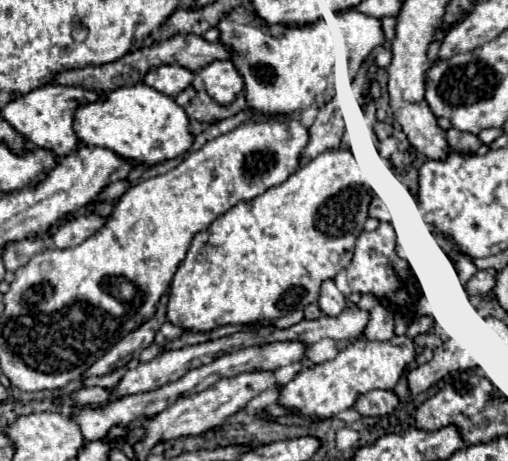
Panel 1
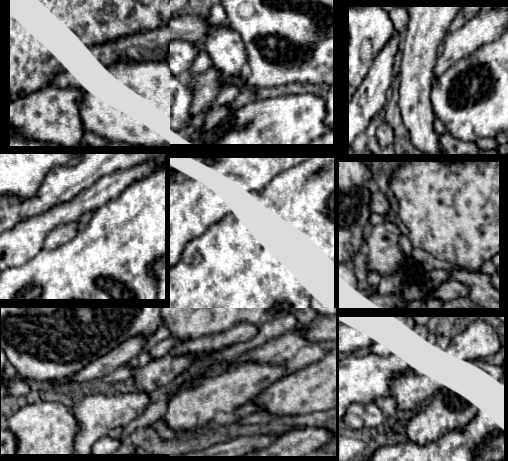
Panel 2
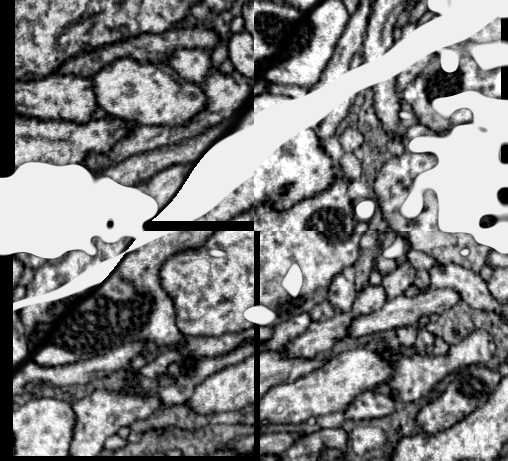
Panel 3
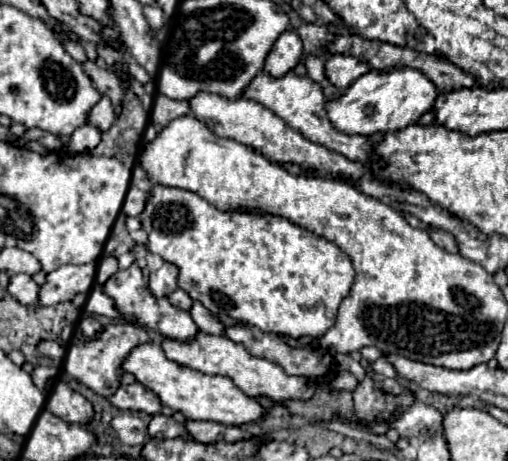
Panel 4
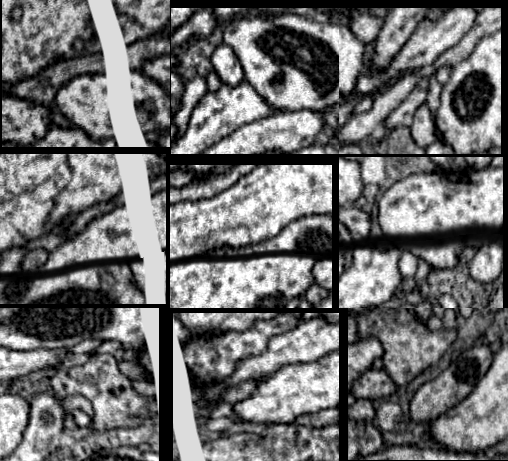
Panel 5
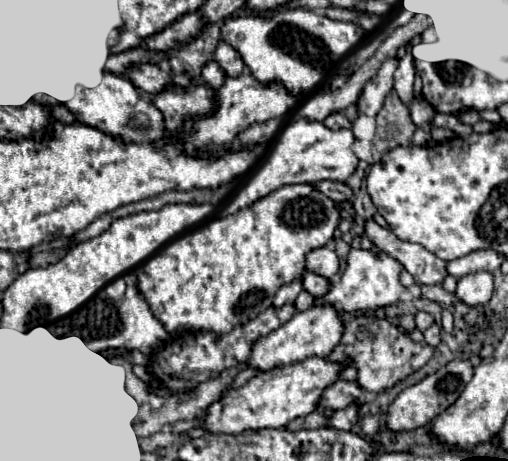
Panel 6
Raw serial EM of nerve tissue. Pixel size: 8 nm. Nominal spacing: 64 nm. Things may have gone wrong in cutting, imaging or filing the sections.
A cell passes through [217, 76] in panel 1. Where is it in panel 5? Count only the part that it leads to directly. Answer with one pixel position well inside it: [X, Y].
[226, 65]

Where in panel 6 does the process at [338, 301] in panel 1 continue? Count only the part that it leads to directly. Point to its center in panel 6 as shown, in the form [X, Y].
[323, 262]

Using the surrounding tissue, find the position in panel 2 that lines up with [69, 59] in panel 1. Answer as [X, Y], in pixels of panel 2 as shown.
[98, 36]

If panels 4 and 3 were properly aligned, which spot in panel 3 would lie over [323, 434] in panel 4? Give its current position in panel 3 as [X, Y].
[187, 434]

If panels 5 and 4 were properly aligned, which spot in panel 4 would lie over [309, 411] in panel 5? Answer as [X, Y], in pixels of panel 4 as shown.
[210, 420]

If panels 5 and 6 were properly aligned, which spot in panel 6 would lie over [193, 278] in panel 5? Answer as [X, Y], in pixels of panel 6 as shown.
[184, 270]

